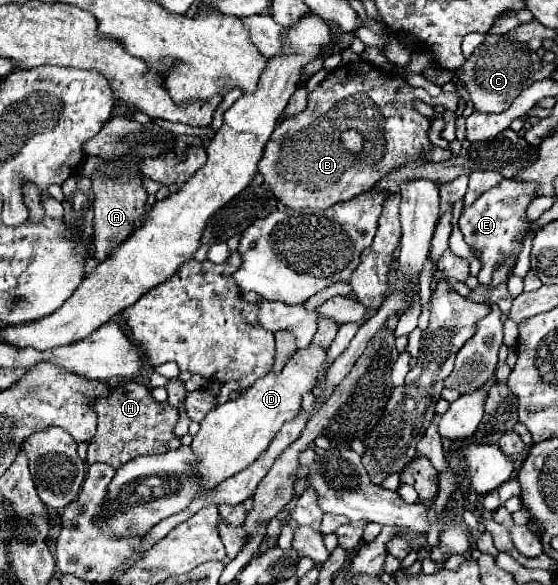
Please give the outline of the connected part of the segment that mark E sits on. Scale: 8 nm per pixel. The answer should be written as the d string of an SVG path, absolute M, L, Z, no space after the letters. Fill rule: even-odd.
M503 179L499 185L485 191L465 213L459 217L459 227L465 235L465 243L479 251L481 271L477 275L481 285L489 285L495 269L499 269L511 255L519 255L523 249L523 237L529 231L527 207L537 197L539 183L521 183L517 179Z

